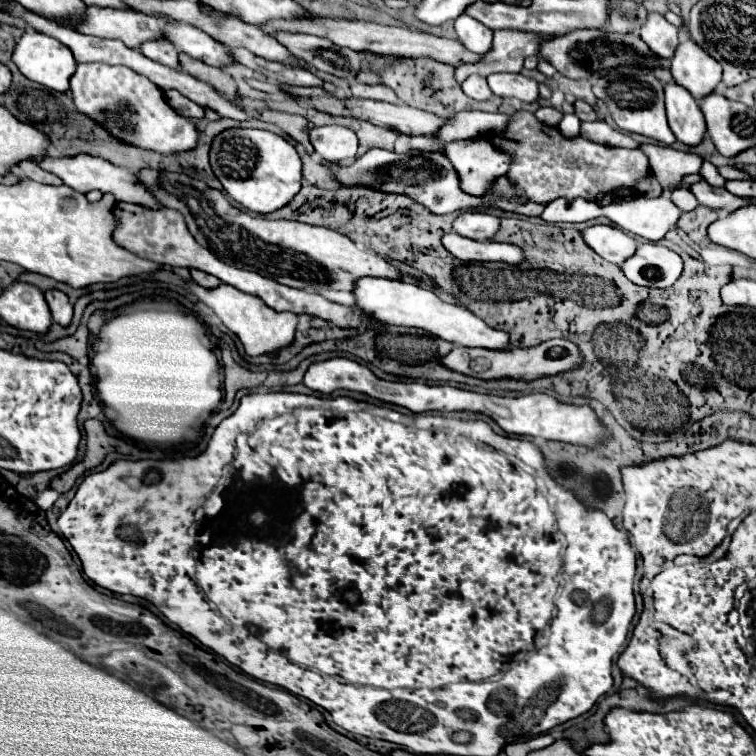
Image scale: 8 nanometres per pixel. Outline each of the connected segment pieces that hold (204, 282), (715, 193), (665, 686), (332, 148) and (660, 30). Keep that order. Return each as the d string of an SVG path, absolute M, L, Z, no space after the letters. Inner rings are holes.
M189 270L189 272L191 272L191 278L203 288L215 288L221 284L221 280L217 280L215 276L209 276L207 272L201 272L201 270Z
M699 180L699 182L691 184L691 186L689 186L689 192L693 192L695 198L697 198L701 204L705 204L705 206L709 206L709 208L713 208L713 210L733 212L735 208L741 208L741 206L747 204L747 202L743 202L741 198L733 196L733 194L727 192L727 190L715 190L715 188L711 188L705 180Z
M635 628L629 646L617 660L623 674L643 682L655 698L679 696L691 692L691 682L679 672L671 670L659 654L659 640L651 638L645 630Z
M313 126L309 140L315 152L329 162L355 158L357 152L357 136L345 126Z
M649 12L645 18L645 24L639 30L639 36L649 44L649 48L663 58L671 58L679 38L677 38L677 28L665 20L663 14L659 12Z

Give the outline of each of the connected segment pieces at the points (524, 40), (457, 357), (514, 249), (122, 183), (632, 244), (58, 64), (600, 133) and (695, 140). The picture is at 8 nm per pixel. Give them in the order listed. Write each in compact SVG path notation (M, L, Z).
M497 30L493 42L501 42L501 48L491 50L485 60L475 64L461 64L455 68L455 80L461 84L471 74L489 76L493 72L521 72L523 60L539 52L541 40L547 36L519 32L519 30Z
M557 338L557 340L543 342L535 348L513 348L513 350L505 350L505 352L493 352L489 348L461 348L461 346L457 346L455 350L451 350L449 356L443 358L443 364L447 368L453 368L457 372L463 372L463 374L475 376L475 378L483 378L483 380L491 380L491 378L533 380L533 378L539 378L545 374L557 374L557 372L565 372L565 370L579 366L581 354L573 342Z
M455 232L443 236L443 246L461 262L505 262L517 266L525 260L525 252L521 246L495 240L475 242Z
M81 154L81 156L61 156L61 158L51 158L51 156L43 156L37 158L35 162L39 168L59 176L63 180L63 184L71 186L73 190L87 194L91 190L101 190L101 192L111 192L115 194L117 202L131 202L131 204L141 204L147 208L159 208L157 200L143 188L143 184L133 176L133 172L129 172L127 168L119 168L113 166L111 162L103 160L103 158L95 158L89 154Z
M591 226L583 230L583 240L599 256L617 266L621 266L637 250L635 238L613 226Z
M23 32L21 38L17 40L15 48L13 48L13 62L15 66L21 70L23 76L27 76L33 82L39 82L55 92L65 92L69 90L69 78L75 72L75 58L69 52L69 48L65 48L59 40L53 40L51 36L39 34L39 32Z
M581 122L581 136L603 146L637 146L633 140L629 140L623 132L611 128L607 122Z
M673 82L667 84L665 86L665 108L667 108L669 128L673 130L679 142L687 146L695 146L703 140L707 132L703 112L697 100L693 100L693 96L685 92L685 88Z

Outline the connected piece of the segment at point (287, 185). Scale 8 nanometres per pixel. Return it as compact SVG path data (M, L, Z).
M229 128L213 138L209 160L225 192L243 208L273 212L301 190L301 160L297 150L281 136L255 128Z

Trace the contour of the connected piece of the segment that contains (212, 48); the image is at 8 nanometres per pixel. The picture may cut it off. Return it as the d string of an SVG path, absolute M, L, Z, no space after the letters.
M163 24L163 32L171 44L175 44L179 50L187 52L193 58L203 60L209 66L227 68L235 64L233 56L229 56L229 50L225 44L213 40L211 36L205 36L199 28L193 28L189 24Z

